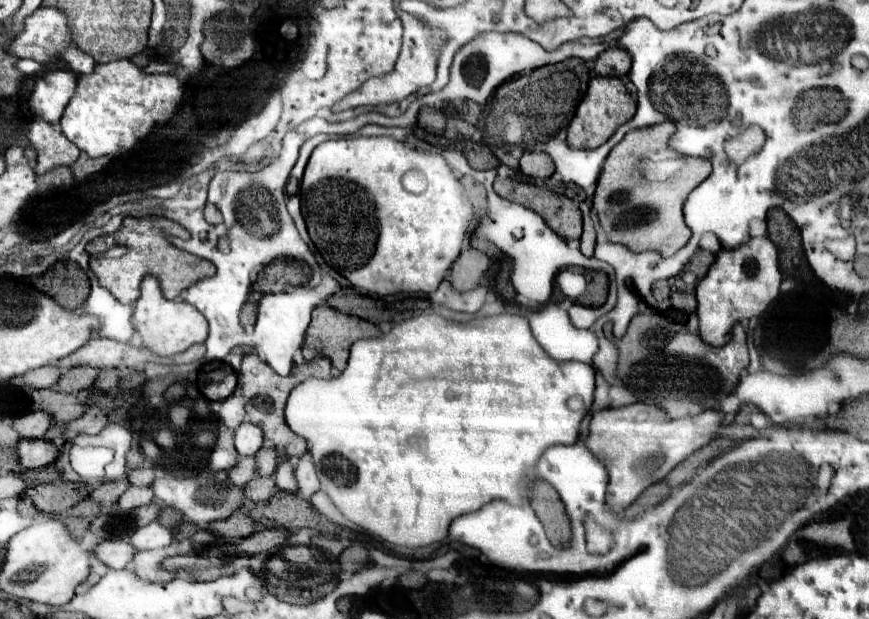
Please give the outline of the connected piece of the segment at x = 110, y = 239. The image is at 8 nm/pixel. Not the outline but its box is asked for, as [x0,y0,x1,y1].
[86,218,216,304]

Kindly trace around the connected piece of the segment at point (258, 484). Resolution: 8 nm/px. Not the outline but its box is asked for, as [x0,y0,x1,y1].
[244,476,276,502]

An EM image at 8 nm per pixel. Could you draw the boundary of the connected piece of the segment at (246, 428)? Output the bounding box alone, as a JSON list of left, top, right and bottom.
[234,422,264,456]

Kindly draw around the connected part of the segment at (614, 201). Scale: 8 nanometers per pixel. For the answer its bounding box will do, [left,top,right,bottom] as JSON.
[594,120,712,256]

